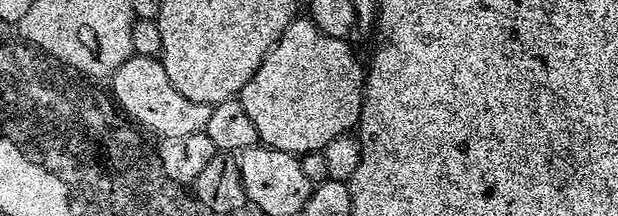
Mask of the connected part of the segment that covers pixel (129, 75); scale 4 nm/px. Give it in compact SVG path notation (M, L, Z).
M133 55L118 68L116 91L131 111L130 119L145 130L152 129L161 138L198 134L210 121L212 106L187 99L166 75L163 62L157 58Z

